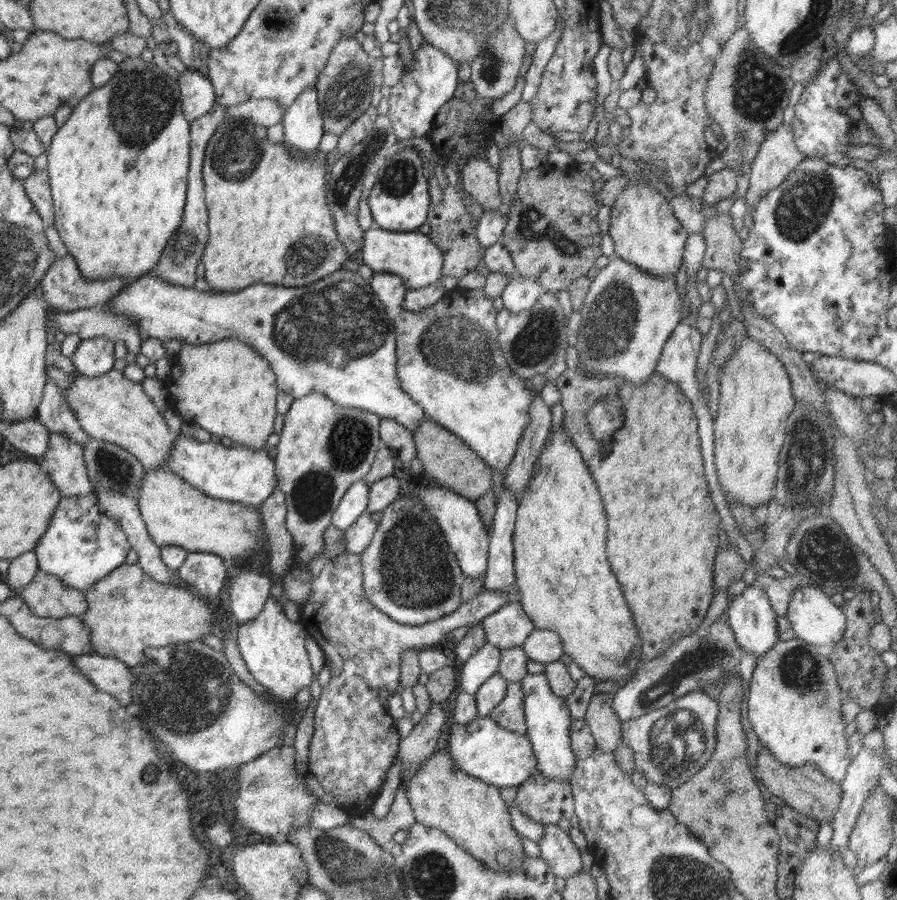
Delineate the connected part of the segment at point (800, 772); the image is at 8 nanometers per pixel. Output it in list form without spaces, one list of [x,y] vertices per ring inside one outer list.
[[[762,743],[756,757],[756,766],[755,776],[761,780],[769,792],[781,798],[784,804],[792,807],[802,816],[812,817],[818,824],[822,821],[831,822],[843,793],[840,782],[828,778],[810,763],[797,767],[786,766],[778,761]]]

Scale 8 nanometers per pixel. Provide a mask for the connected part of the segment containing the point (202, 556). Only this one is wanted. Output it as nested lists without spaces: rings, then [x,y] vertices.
[[[189,552],[176,574],[183,585],[194,586],[203,599],[219,608],[225,601],[226,570],[224,560],[215,554]]]

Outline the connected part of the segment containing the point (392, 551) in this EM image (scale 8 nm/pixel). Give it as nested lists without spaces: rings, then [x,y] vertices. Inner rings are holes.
[[[403,491],[382,513],[374,538],[368,548],[360,554],[366,598],[394,622],[410,626],[420,626],[452,614],[463,602],[461,586],[466,582],[466,576],[461,572],[459,562],[455,554],[452,554],[434,515],[428,513],[420,503],[416,503],[415,498],[408,497]]]

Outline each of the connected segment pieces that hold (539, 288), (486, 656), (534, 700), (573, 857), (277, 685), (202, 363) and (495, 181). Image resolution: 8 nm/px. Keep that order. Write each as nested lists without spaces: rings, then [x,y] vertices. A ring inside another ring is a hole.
[[[518,275],[508,281],[501,297],[503,306],[510,312],[519,313],[536,304],[536,299],[543,293],[544,288],[535,278]]]
[[[488,642],[484,643],[464,664],[459,664],[458,687],[472,696],[497,672],[501,652]]]
[[[544,673],[528,674],[522,678],[521,689],[524,693],[524,717],[528,740],[537,758],[537,767],[550,780],[568,780],[575,769],[576,756],[570,742],[571,713],[564,697],[556,696],[548,684]]]
[[[557,824],[540,825],[543,827],[543,837],[537,842],[540,857],[550,865],[555,876],[566,880],[582,871],[581,851],[568,832]]]
[[[270,595],[265,602],[264,608],[251,621],[241,623],[238,628],[238,635],[235,638],[241,657],[244,659],[250,674],[256,682],[269,689],[269,692],[280,698],[280,702],[287,703],[294,701],[297,692],[311,684],[314,678],[314,671],[306,652],[306,637],[309,632],[301,622],[290,621],[284,614],[282,606]]]
[[[223,338],[204,344],[182,343],[179,355],[171,358],[171,369],[165,381],[168,394],[172,394],[179,416],[186,422],[198,424],[216,436],[227,437],[234,444],[248,450],[264,450],[270,434],[273,433],[276,417],[277,376],[269,362],[264,360],[251,346],[237,338]]]
[[[470,157],[461,170],[464,191],[470,194],[483,211],[498,211],[502,204],[499,173],[482,157]]]

